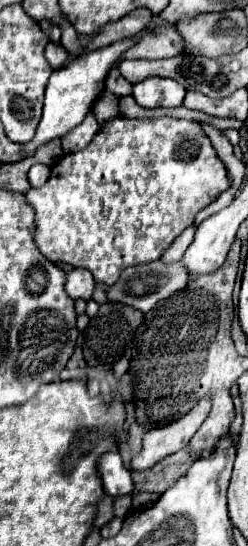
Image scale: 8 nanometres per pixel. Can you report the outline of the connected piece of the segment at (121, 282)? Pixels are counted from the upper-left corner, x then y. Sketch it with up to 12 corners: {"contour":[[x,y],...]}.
{"contour":[[179,262],[125,268],[109,302],[149,312],[187,286]]}

